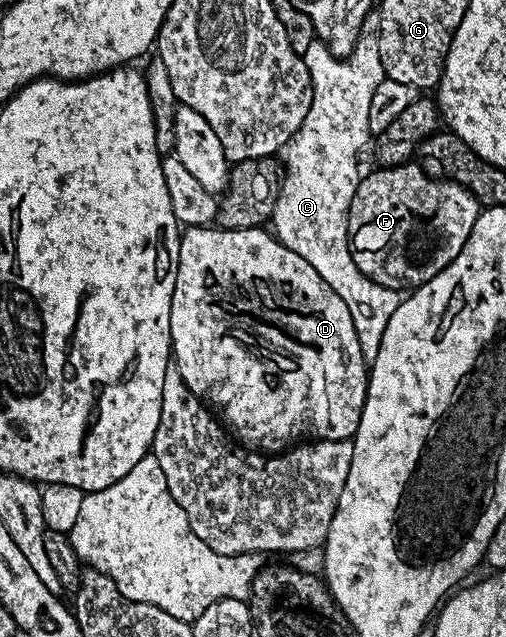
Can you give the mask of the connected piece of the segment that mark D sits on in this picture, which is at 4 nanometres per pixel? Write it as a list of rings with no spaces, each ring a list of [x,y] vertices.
[[[209,225],[189,227],[181,234],[178,277],[174,281],[174,293],[170,301],[170,350],[178,373],[190,393],[207,400],[213,408],[220,407],[219,414],[230,428],[231,434],[253,452],[284,453],[305,441],[342,441],[355,436],[368,396],[370,367],[362,357],[362,345],[358,345],[358,333],[354,329],[350,309],[346,309],[346,301],[342,301],[342,297],[338,297],[338,293],[334,293],[334,289],[330,289],[330,285],[326,285],[322,277],[318,277],[318,269],[314,269],[310,261],[302,261],[302,257],[298,257],[294,249],[286,249],[286,245],[282,245],[271,230],[251,227],[225,231],[219,226]]]

